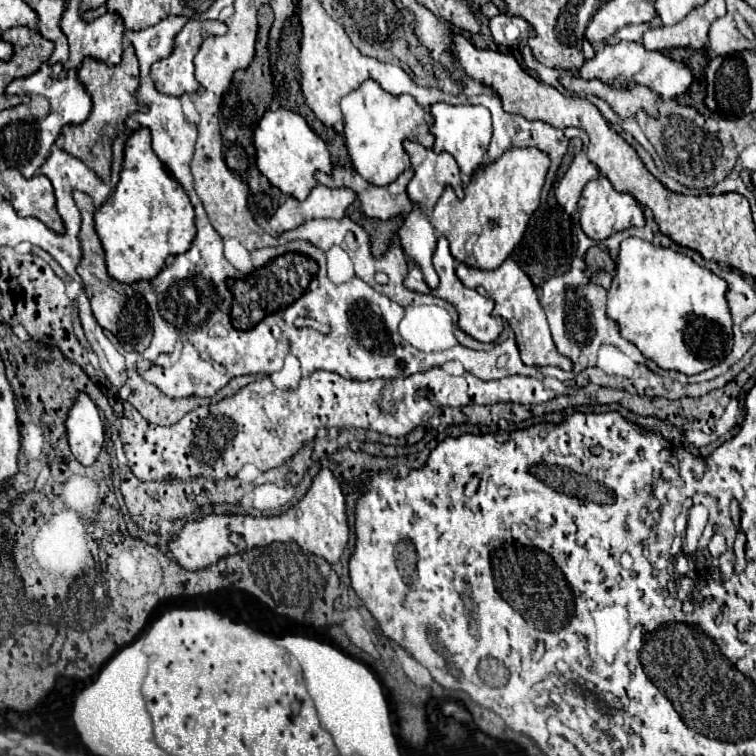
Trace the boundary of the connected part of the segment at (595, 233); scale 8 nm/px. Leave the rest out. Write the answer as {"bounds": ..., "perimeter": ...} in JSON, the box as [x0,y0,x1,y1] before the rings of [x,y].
{"bounds":[579,176,645,242],"perimeter":[[[603,176],[585,184],[581,198],[579,198],[579,208],[581,208],[581,228],[595,242],[607,240],[611,234],[625,230],[625,228],[633,228],[633,226],[643,228],[645,226],[645,218],[643,218],[643,210],[641,210],[639,202],[627,192],[617,192],[613,188],[613,184]]]}

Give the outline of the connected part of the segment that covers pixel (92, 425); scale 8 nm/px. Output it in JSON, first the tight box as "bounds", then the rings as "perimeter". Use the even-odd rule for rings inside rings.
{"bounds":[67,394,103,466],"perimeter":[[[79,394],[67,414],[67,438],[73,456],[83,466],[91,466],[103,448],[103,426],[99,412],[87,394]]]}

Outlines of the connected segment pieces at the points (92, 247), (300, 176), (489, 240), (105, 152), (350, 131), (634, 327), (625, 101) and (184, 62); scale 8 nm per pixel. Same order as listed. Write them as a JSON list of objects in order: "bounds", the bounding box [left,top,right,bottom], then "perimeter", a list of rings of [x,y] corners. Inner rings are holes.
[{"bounds":[73,192,153,352],"perimeter":[[[73,192],[77,208],[83,216],[83,224],[81,224],[81,232],[79,232],[79,242],[81,242],[81,250],[83,250],[83,260],[77,266],[77,274],[83,280],[83,288],[85,294],[91,302],[91,312],[97,320],[97,324],[105,330],[109,330],[111,334],[117,336],[119,344],[127,350],[127,352],[143,352],[149,348],[151,338],[153,338],[153,328],[151,328],[151,320],[149,320],[149,306],[145,302],[145,298],[129,284],[117,282],[115,278],[109,276],[107,266],[105,266],[105,252],[101,246],[101,240],[93,228],[93,216],[95,216],[95,206],[93,200],[83,194],[83,192]]]},{"bounds":[253,108,333,202],"perimeter":[[[277,108],[275,112],[271,112],[271,110],[265,112],[265,116],[261,118],[261,122],[255,130],[253,144],[257,150],[259,172],[273,186],[277,186],[283,194],[289,194],[289,196],[297,198],[299,202],[303,202],[309,196],[309,192],[317,186],[317,182],[315,182],[317,170],[321,170],[325,174],[333,172],[329,150],[327,150],[325,142],[307,126],[303,116],[299,116],[291,110]]]},{"bounds":[431,148,549,270],"perimeter":[[[511,148],[497,162],[487,164],[485,168],[477,170],[475,180],[465,186],[465,198],[461,202],[457,200],[455,192],[447,188],[443,196],[439,198],[439,202],[435,204],[435,210],[431,214],[431,224],[441,236],[449,240],[453,258],[467,266],[473,266],[473,258],[475,258],[475,266],[479,270],[495,270],[497,266],[501,266],[511,256],[513,248],[521,242],[527,222],[531,214],[537,210],[547,168],[549,168],[549,156],[545,152],[537,148]]]},{"bounds":[55,46,143,182],"perimeter":[[[127,46],[127,50],[123,52],[123,58],[117,66],[107,66],[103,62],[85,58],[85,62],[79,68],[79,82],[85,86],[85,90],[89,90],[93,108],[89,118],[79,124],[79,126],[65,126],[61,136],[57,138],[55,146],[65,150],[67,154],[73,154],[75,158],[81,158],[95,174],[101,182],[109,182],[111,176],[111,142],[113,138],[119,134],[119,126],[121,130],[125,130],[125,118],[129,114],[133,114],[135,110],[143,108],[143,106],[135,106],[135,88],[139,84],[139,64],[137,64],[137,56],[133,52],[131,46]]]},{"bounds":[341,80,435,186],"perimeter":[[[367,80],[341,100],[341,110],[345,118],[345,146],[353,168],[373,186],[387,186],[409,168],[411,162],[403,150],[405,140],[421,142],[425,148],[433,146],[435,138],[427,126],[427,112],[409,94],[393,96],[377,82]]]},{"bounds":[607,238,733,376],"perimeter":[[[627,238],[621,242],[615,264],[617,274],[607,292],[607,316],[617,322],[621,336],[633,342],[645,358],[653,360],[663,370],[677,370],[693,376],[717,366],[729,354],[733,346],[733,332],[731,314],[725,300],[727,282],[723,278],[697,266],[691,258],[679,252],[661,246],[657,248],[639,238]]]},{"bounds":[571,76,657,120],"perimeter":[[[577,76],[571,80],[571,90],[577,94],[583,92],[603,98],[605,102],[609,102],[613,112],[623,120],[635,116],[639,110],[643,110],[647,116],[657,118],[657,104],[655,104],[657,96],[645,86],[631,86],[627,90],[621,90],[621,88],[611,88],[601,80],[583,80]]]},{"bounds":[151,20,227,96],"perimeter":[[[189,20],[183,30],[177,34],[175,38],[175,48],[173,52],[169,54],[169,58],[161,58],[157,60],[153,66],[151,66],[151,78],[153,78],[153,84],[157,88],[157,92],[161,94],[169,94],[169,96],[181,96],[181,94],[193,94],[193,92],[199,92],[201,86],[199,82],[195,80],[195,74],[193,74],[193,58],[199,50],[199,46],[203,44],[203,40],[209,36],[209,34],[225,34],[227,32],[227,26],[219,20],[205,20],[205,22],[199,22],[199,20]]]}]

